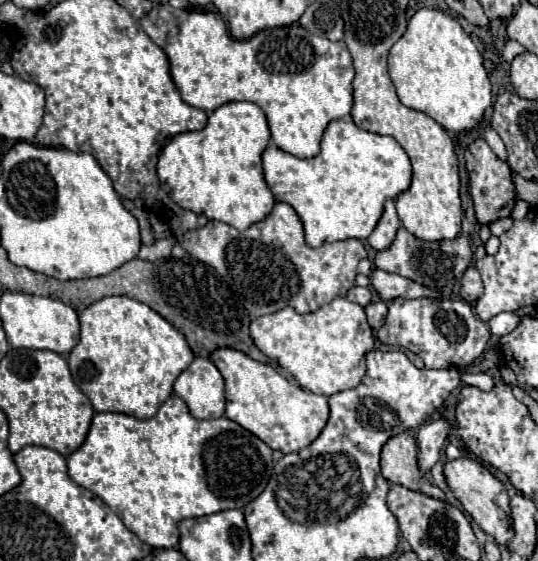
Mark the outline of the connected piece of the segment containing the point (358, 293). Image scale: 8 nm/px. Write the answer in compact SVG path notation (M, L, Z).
M351 287L349 291L347 291L347 299L349 301L353 301L353 303L357 303L357 305L367 305L369 301L371 301L371 291L367 289L367 287Z

